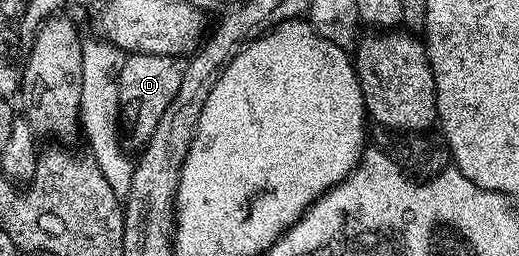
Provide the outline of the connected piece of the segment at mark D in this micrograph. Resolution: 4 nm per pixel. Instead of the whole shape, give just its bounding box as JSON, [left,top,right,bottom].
[119,53,184,148]

